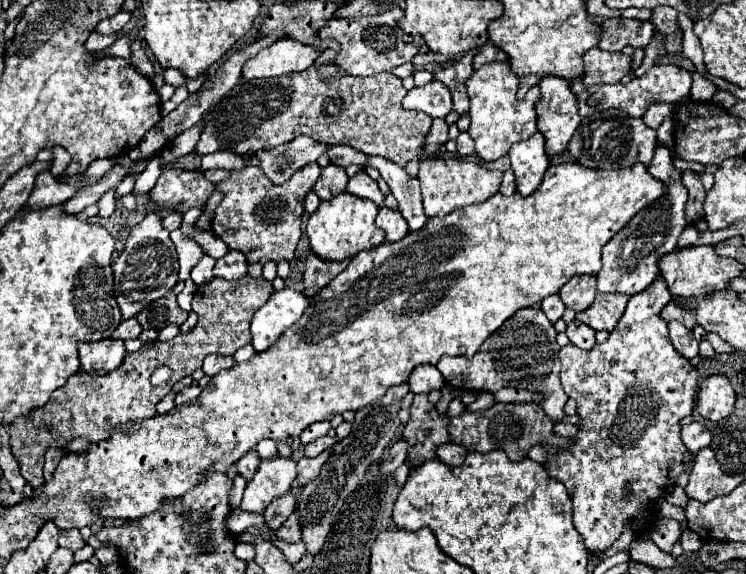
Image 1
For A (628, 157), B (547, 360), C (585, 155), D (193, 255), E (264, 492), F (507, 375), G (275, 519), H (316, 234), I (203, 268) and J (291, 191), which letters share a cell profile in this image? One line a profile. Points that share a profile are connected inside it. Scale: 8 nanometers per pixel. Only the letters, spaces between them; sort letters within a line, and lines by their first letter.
A C
B F
D
E
G
H
I
J

